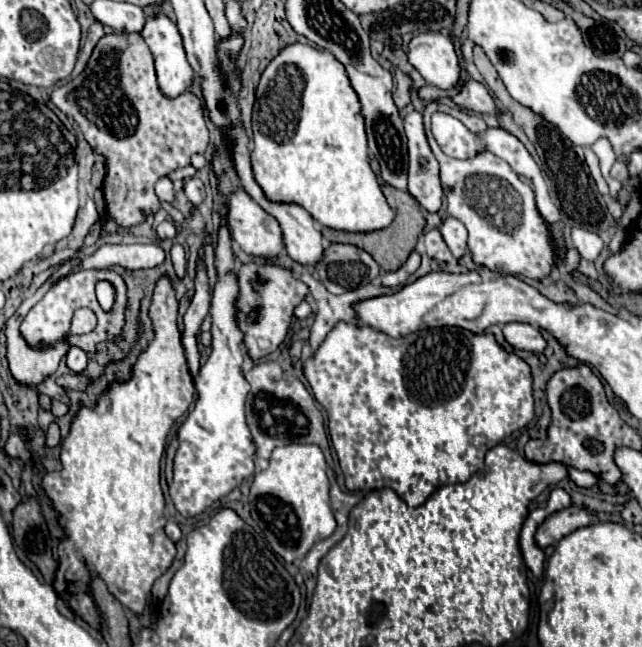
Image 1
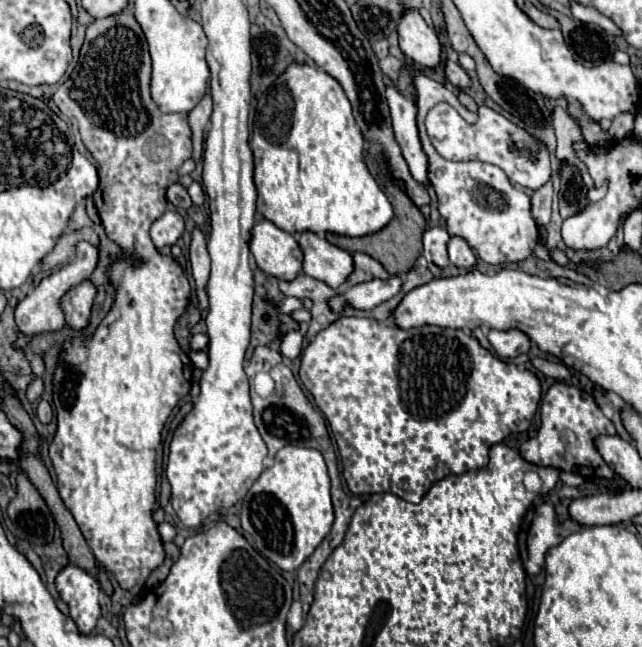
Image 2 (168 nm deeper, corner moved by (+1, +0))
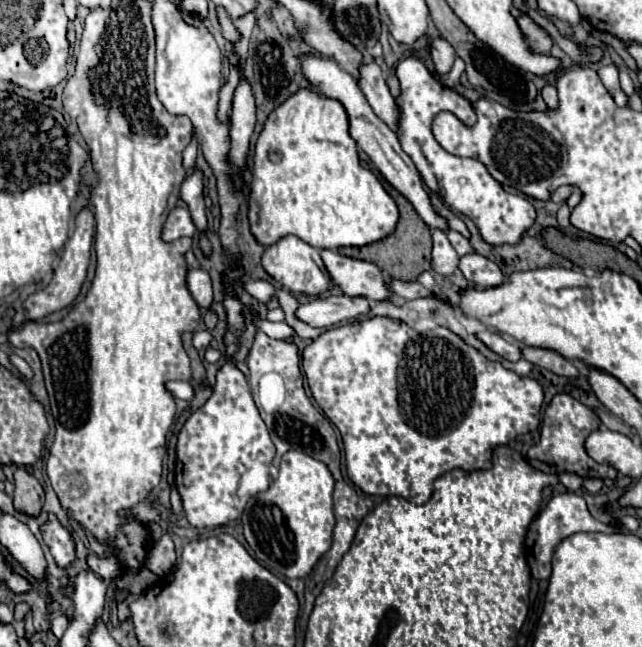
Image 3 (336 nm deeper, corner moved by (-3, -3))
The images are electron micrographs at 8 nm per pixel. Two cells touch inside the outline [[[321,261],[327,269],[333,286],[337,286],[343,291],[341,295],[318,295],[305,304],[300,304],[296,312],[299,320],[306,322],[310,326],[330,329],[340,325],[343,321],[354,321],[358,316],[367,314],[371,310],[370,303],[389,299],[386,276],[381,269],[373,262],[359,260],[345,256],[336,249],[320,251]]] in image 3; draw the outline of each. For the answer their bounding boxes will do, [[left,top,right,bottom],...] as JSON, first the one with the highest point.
[[320,248,389,302],[296,295,371,329]]

